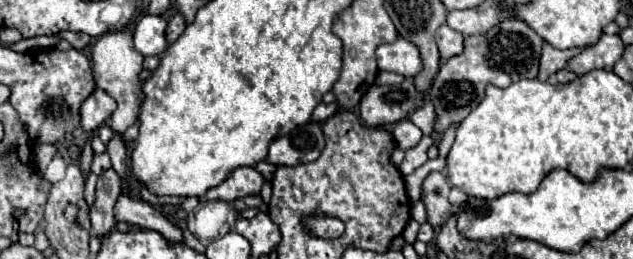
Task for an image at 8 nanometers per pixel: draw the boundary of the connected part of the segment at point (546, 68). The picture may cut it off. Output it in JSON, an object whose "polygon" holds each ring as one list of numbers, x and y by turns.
{"polygon":[[543,44,543,52,541,52,541,60,539,60,539,82,547,82,547,78,551,74,555,74,557,70,565,68,567,60,573,58,581,48,567,48,567,50,557,50,551,44]]}

